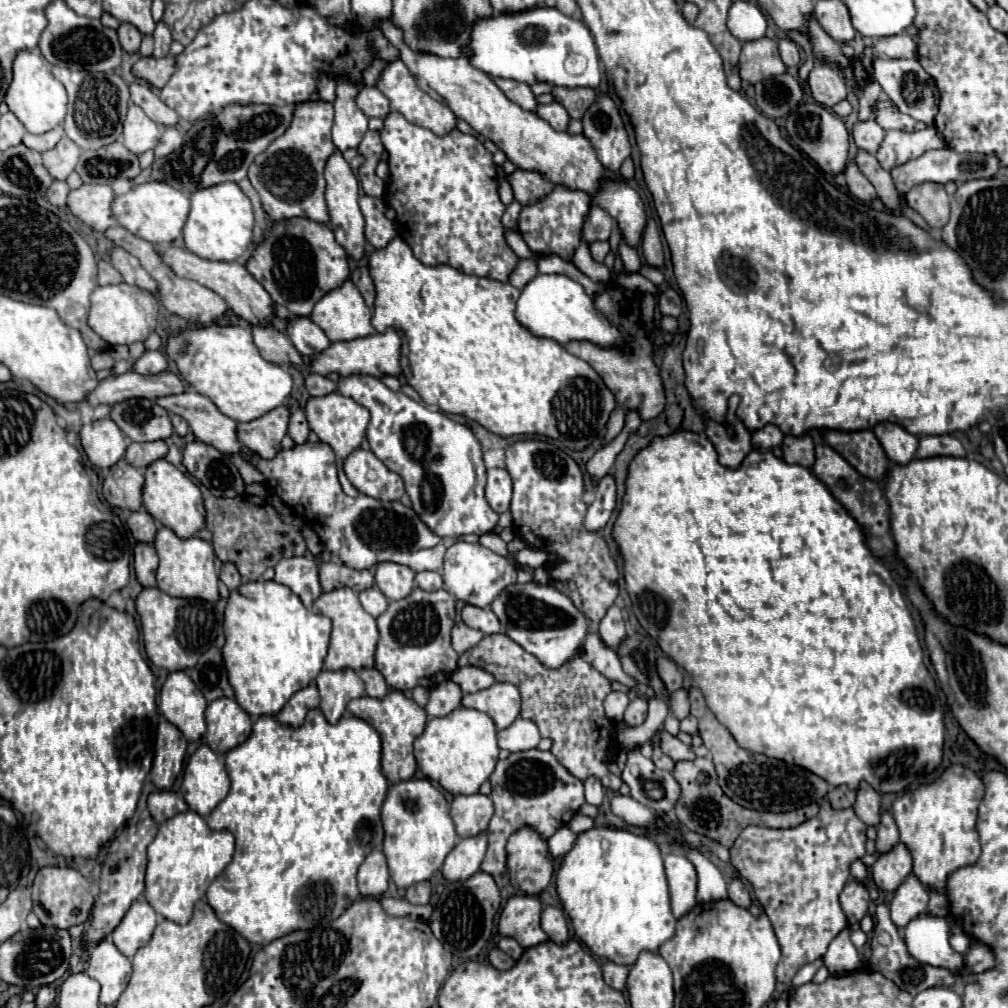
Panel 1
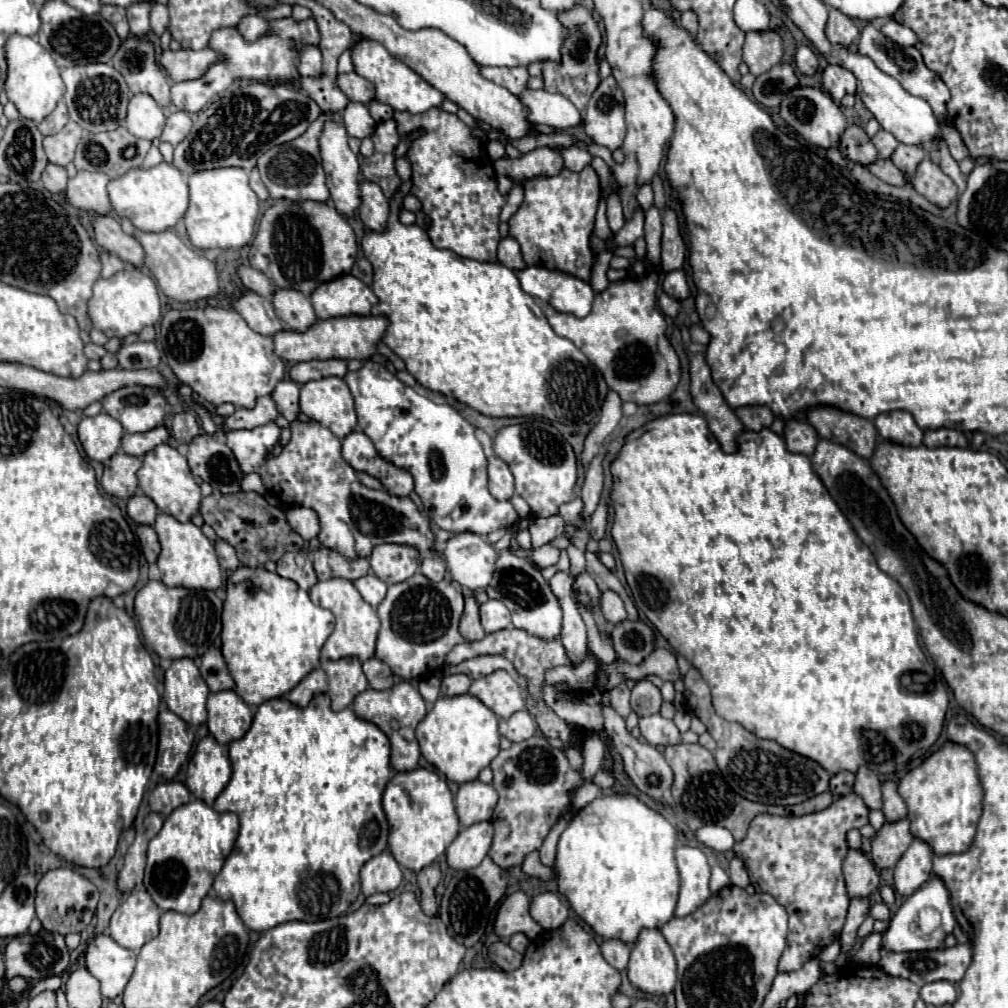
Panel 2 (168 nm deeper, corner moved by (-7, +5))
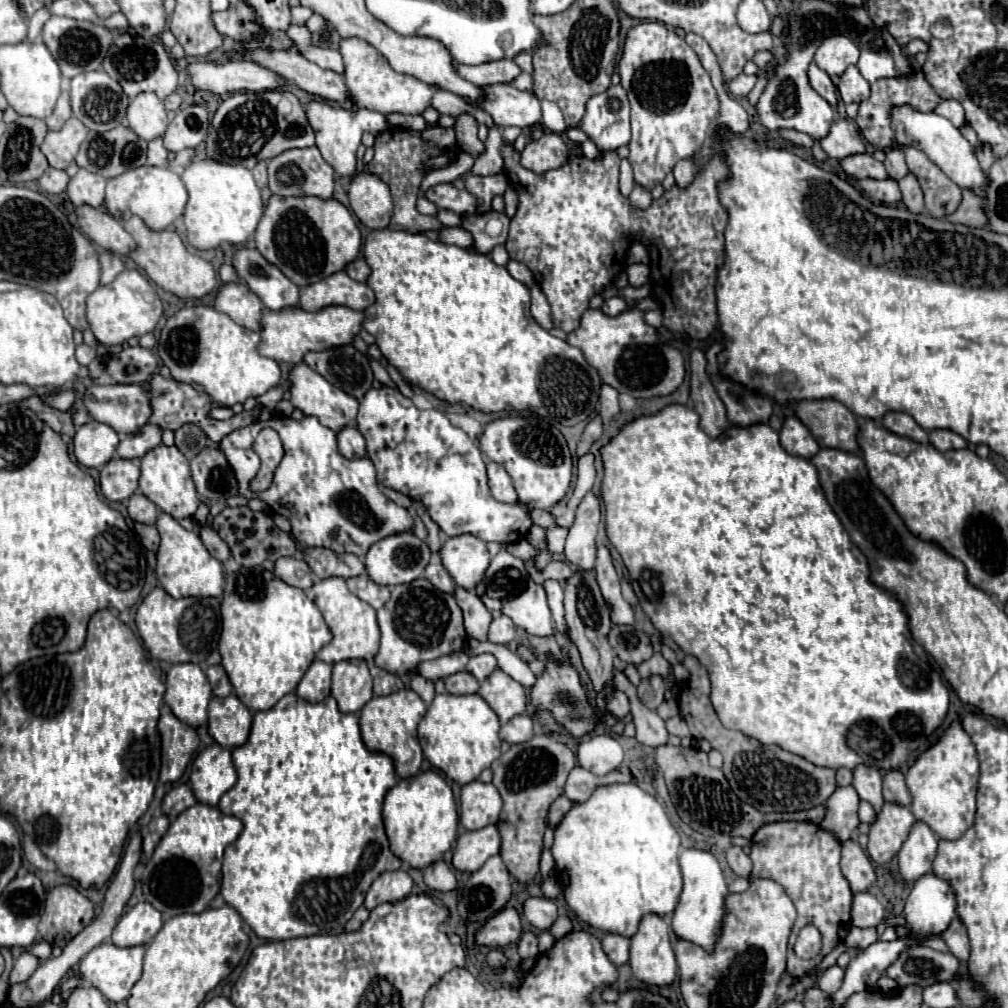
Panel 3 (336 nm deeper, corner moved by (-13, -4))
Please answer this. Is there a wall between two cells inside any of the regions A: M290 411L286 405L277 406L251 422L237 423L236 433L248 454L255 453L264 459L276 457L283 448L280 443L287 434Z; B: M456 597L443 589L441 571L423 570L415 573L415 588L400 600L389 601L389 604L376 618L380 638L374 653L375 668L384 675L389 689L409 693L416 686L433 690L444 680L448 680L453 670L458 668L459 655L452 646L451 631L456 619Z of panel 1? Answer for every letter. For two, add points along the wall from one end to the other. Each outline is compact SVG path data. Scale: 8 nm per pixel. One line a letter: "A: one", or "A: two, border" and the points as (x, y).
A: one
B: two, border (415, 587), (428, 591), (442, 589)

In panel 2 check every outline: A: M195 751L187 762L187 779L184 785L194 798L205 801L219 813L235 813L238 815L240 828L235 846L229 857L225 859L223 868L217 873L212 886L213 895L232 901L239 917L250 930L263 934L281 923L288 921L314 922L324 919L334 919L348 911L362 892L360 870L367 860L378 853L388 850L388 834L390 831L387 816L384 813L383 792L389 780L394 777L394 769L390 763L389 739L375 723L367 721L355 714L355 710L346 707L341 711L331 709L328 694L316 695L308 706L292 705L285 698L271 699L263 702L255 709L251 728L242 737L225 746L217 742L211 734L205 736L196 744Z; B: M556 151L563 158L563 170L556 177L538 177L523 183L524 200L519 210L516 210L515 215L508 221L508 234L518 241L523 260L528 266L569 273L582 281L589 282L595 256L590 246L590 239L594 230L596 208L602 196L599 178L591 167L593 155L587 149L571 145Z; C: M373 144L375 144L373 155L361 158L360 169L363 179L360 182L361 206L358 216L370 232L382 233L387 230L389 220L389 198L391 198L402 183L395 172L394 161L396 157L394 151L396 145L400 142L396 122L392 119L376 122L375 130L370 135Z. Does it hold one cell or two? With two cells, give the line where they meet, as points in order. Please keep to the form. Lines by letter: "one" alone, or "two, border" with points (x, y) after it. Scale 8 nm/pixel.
A: two, border (228, 746), (228, 759), (231, 767), (230, 779), (214, 799), (212, 805)
B: two, border (590, 165), (587, 164), (579, 171), (563, 168)
C: two, border (363, 179), (374, 182), (388, 199)

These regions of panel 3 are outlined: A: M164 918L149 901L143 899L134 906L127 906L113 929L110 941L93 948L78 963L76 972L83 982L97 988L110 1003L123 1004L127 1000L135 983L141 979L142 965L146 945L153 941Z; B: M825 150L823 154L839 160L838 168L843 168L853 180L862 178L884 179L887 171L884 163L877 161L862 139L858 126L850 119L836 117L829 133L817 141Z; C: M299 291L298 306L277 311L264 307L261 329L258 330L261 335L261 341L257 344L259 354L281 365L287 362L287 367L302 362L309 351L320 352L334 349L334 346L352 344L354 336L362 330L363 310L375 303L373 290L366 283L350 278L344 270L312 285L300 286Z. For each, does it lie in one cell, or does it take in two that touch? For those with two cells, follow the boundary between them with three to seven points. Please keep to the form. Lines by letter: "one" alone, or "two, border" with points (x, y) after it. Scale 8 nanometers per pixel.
A: two, border (110, 941), (120, 946), (145, 945)
B: two, border (868, 149), (843, 157), (839, 161)
C: two, border (299, 304), (302, 309), (307, 311), (315, 311), (325, 305), (347, 305), (362, 311)

